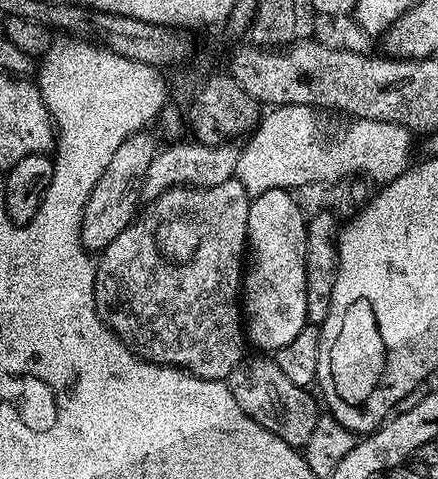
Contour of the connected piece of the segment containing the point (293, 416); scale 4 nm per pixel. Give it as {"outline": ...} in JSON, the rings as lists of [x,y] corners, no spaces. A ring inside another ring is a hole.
{"outline":[[[254,356],[247,357],[239,362],[236,368],[232,368],[228,379],[228,385],[236,404],[256,424],[260,424],[264,430],[280,436],[288,445],[295,448],[305,447],[308,436],[312,434],[312,428],[318,423],[320,411],[310,395],[309,389],[292,384],[284,372],[275,364],[273,357]]]}

